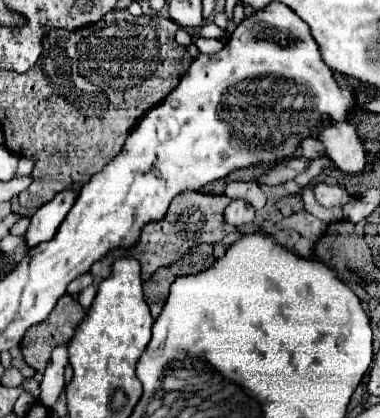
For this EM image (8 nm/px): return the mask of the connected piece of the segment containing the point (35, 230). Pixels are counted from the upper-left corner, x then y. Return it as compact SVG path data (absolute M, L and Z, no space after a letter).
M69 189L69 193L59 193L59 197L55 197L55 201L39 207L37 213L31 217L31 225L25 233L25 247L33 249L35 245L49 241L57 233L61 221L69 213L73 201L75 201L75 189Z

